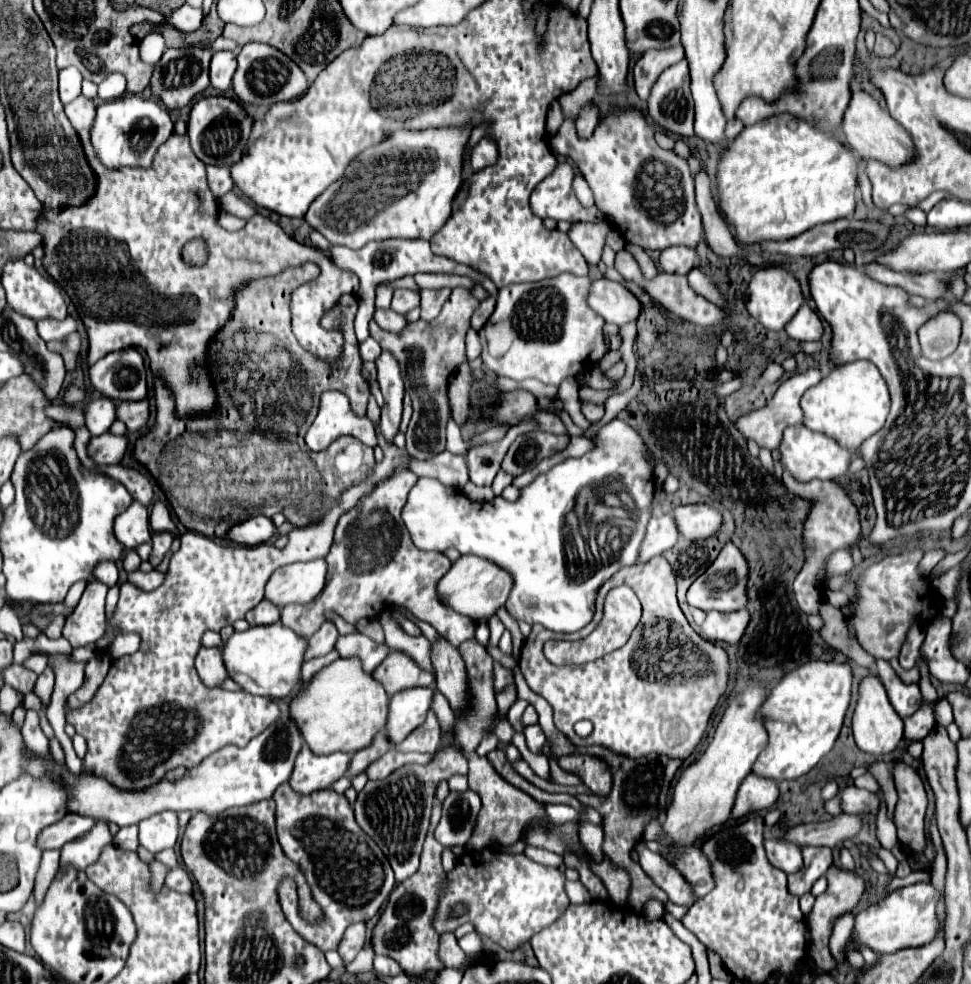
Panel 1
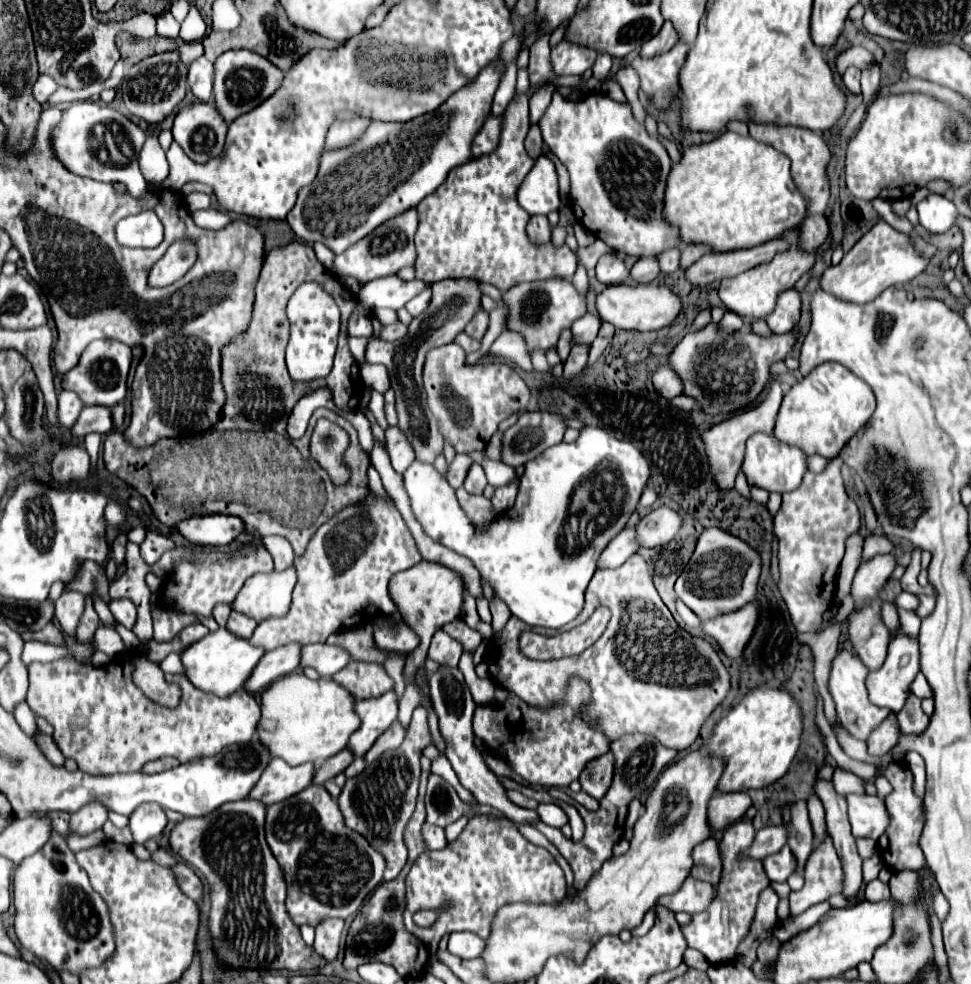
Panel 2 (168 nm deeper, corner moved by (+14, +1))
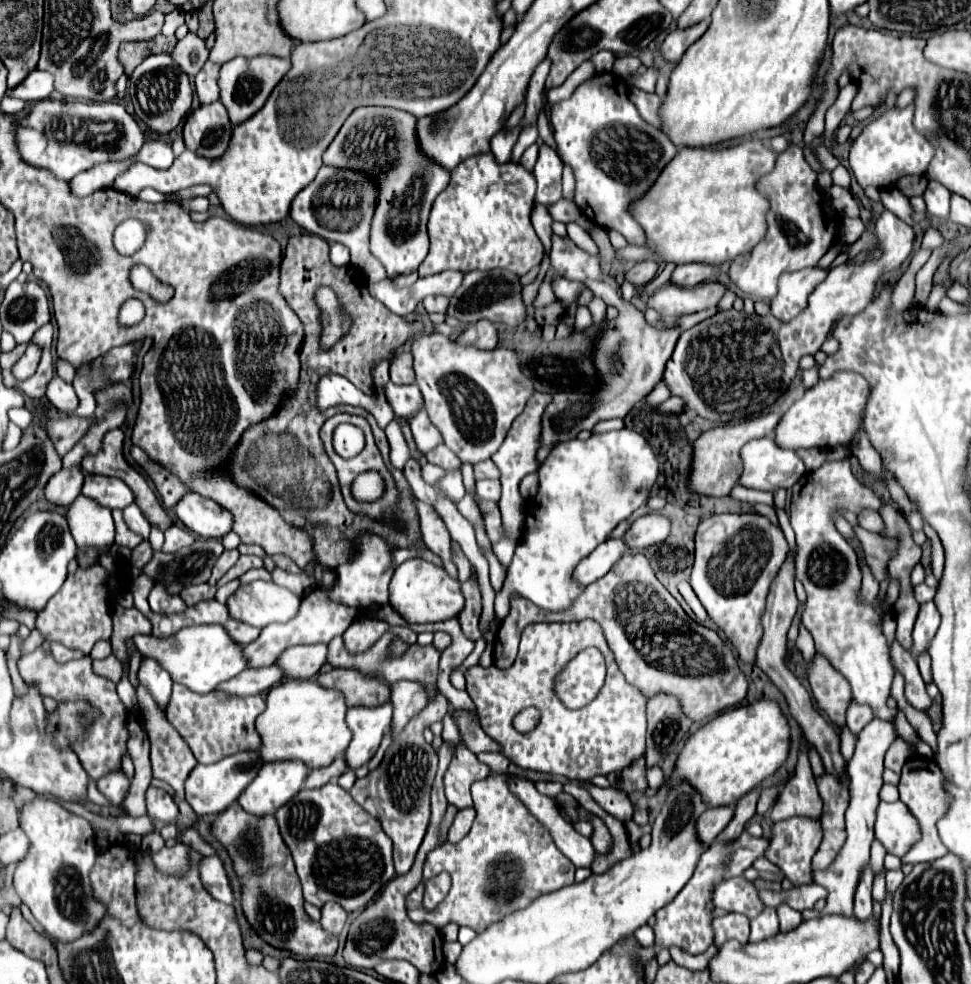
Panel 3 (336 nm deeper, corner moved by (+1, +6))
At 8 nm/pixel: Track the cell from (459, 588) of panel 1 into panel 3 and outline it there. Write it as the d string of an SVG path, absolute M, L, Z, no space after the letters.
M423 558L407 560L397 566L389 586L391 606L407 622L443 622L455 618L463 610L463 594L457 578L449 576L441 566L435 566Z

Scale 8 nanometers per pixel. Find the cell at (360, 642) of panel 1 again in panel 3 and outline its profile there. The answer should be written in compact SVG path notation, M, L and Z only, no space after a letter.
M301 644L287 648L277 662L285 668L287 678L315 678L327 662L327 644Z

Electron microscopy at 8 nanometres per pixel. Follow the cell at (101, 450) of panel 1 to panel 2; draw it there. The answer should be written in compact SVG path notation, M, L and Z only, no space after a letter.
M68 445L54 457L50 477L56 485L68 485L72 481L84 481L88 471L90 471L90 457L86 449L78 445Z

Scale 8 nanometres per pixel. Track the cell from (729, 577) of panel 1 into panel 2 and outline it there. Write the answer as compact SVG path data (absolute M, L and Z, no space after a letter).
M708 527L702 531L690 563L676 581L676 595L702 619L712 619L724 613L732 613L756 599L756 587L760 577L760 553L752 549L740 537L724 533L720 527Z

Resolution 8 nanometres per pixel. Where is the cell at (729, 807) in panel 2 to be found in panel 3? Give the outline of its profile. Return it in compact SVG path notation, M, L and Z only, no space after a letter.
M713 806L707 808L701 814L701 820L697 820L697 834L705 844L711 844L719 832L725 830L725 826L733 820L735 816L735 806Z

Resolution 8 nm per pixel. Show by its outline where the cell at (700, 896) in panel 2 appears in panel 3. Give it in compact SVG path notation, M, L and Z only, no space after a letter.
M741 876L717 882L711 892L711 902L715 908L723 908L725 912L739 912L747 918L755 918L763 910L755 886Z

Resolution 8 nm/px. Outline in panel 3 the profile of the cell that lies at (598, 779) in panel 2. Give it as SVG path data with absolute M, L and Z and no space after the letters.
M637 758L631 766L627 766L625 770L619 770L619 772L611 772L607 776L609 784L625 790L625 792L631 792L631 790L643 790L647 788L647 780L645 780L645 760L643 758Z

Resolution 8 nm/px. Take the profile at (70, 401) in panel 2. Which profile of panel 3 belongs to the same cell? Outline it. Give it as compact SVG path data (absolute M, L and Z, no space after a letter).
M55 376L55 378L49 382L47 400L49 400L57 410L61 410L61 412L65 412L65 414L75 412L75 408L79 406L79 398L77 398L73 386L67 384L65 380L61 380L59 376Z

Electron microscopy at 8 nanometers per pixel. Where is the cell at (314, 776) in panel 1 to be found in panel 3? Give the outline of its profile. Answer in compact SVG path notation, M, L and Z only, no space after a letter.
M301 760L267 762L257 774L257 780L239 796L239 804L257 816L273 814L303 788L307 774L309 768Z

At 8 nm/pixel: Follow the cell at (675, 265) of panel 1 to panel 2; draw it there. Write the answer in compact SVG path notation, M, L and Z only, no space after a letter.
M640 257L634 267L630 269L630 277L636 281L636 283L650 283L658 277L660 273L660 267L656 263L654 257Z

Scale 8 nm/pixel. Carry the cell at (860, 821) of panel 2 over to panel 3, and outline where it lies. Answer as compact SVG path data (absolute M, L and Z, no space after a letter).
M901 800L897 802L881 802L877 808L877 822L875 822L875 838L885 846L889 854L903 856L907 848L917 842L917 820L905 808Z

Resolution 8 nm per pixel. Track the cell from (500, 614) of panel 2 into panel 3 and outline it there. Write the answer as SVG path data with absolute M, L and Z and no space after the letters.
M535 392L529 398L525 410L515 418L515 422L513 422L505 442L501 444L501 448L491 456L491 460L495 462L495 466L501 472L501 500L499 500L499 508L501 508L501 516L503 516L503 538L497 544L493 544L493 552L495 552L497 560L501 562L501 566L505 570L509 568L513 552L515 552L515 546L519 544L519 538L523 534L525 514L523 514L523 502L519 502L519 482L523 480L523 476L527 476L527 474L531 474L531 472L535 472L539 468L537 460L535 460L535 452L539 450L537 432L539 432L539 426L541 426L543 410L549 404L549 400L551 400L549 394Z

